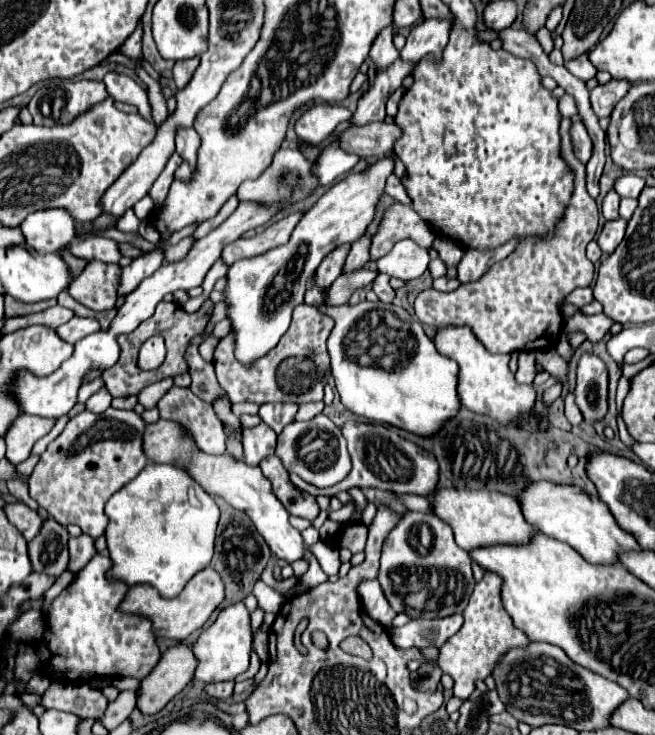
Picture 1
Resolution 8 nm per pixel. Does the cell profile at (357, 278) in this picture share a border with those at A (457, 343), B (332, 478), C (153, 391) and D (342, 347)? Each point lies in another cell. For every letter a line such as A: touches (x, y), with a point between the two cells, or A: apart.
A: apart
B: apart
C: apart
D: touches (336, 306)

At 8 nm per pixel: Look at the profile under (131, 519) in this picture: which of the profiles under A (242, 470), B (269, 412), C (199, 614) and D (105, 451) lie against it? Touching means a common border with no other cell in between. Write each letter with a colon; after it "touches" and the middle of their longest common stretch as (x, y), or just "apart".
A: touches (188, 473)
B: apart
C: touches (164, 596)
D: touches (116, 492)

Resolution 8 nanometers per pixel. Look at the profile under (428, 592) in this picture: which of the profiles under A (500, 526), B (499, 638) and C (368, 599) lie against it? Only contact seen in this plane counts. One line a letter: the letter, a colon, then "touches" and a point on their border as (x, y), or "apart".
A: touches (451, 530)
B: touches (469, 598)
C: touches (385, 596)

